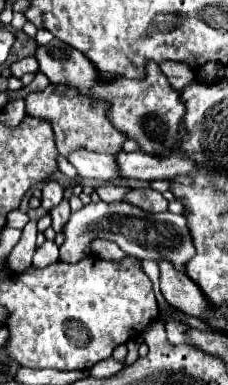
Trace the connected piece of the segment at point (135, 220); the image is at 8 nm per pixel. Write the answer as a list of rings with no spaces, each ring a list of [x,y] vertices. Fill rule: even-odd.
[[[91,202],[83,206],[79,212],[73,212],[67,226],[63,228],[65,242],[61,246],[61,260],[63,262],[79,262],[91,252],[91,240],[105,238],[115,242],[127,256],[139,260],[153,260],[153,262],[171,262],[177,272],[185,272],[185,262],[193,258],[193,238],[189,238],[189,226],[185,216],[177,216],[171,212],[145,212],[129,202]]]

